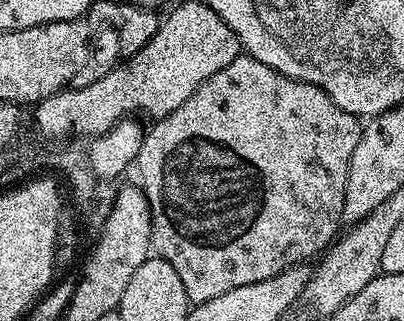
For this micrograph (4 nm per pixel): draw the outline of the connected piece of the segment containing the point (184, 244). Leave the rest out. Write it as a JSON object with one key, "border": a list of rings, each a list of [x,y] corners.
{"border":[[[240,55],[235,61],[228,63],[228,67],[216,71],[216,75],[212,75],[212,79],[205,81],[185,103],[176,107],[176,111],[166,117],[157,118],[151,125],[154,126],[145,130],[136,162],[136,181],[148,199],[152,215],[150,244],[157,256],[176,267],[176,275],[180,275],[180,283],[184,283],[184,291],[194,305],[216,299],[216,295],[224,295],[224,291],[272,279],[272,275],[310,259],[306,257],[317,258],[339,236],[338,224],[343,224],[344,221],[342,212],[348,167],[352,151],[356,151],[356,143],[360,143],[363,122],[348,111],[336,107],[336,103],[332,103],[332,99],[320,87],[286,77],[272,67],[260,63],[255,57]]]}

